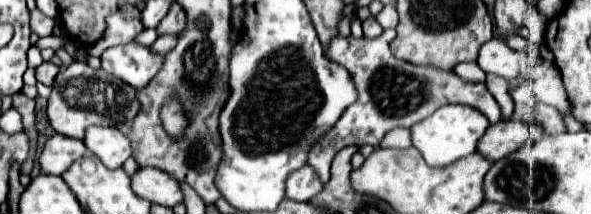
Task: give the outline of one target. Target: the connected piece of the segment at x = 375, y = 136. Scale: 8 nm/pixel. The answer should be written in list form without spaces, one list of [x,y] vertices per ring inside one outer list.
[[[385,29],[380,37],[334,37],[326,55],[342,63],[356,77],[358,101],[344,111],[340,121],[308,151],[308,165],[314,167],[320,181],[330,179],[330,163],[334,155],[346,145],[378,145],[382,137],[394,127],[412,127],[414,123],[432,115],[438,107],[460,103],[478,109],[490,123],[500,121],[500,107],[484,83],[466,83],[454,71],[442,71],[428,65],[412,65],[396,59],[390,43],[396,37],[395,29]]]

